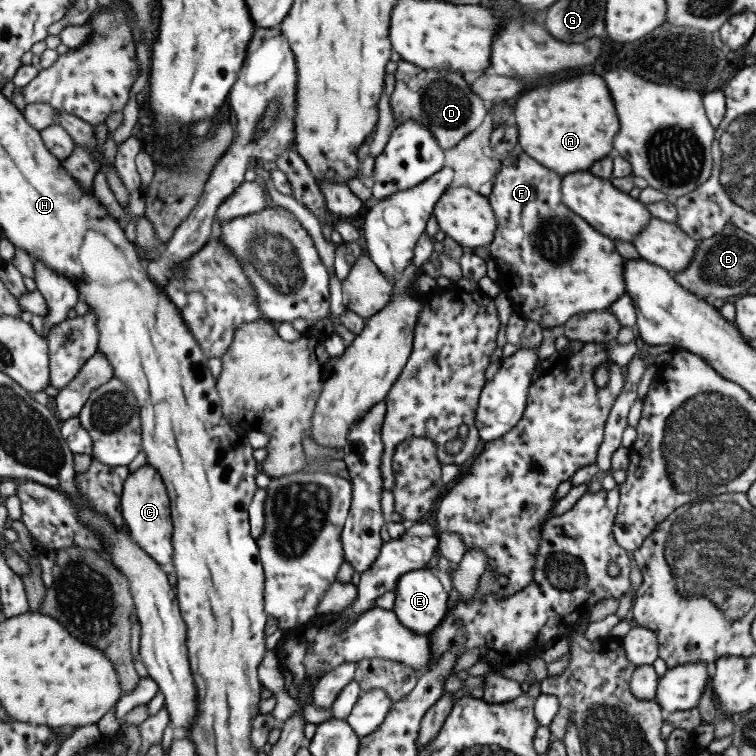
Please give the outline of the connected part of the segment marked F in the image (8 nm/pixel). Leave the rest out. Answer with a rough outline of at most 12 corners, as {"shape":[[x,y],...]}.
{"shape":[[503,156],[489,254],[543,329],[626,293],[615,242],[561,175]]}

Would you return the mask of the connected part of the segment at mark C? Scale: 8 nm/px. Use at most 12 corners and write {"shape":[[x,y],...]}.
{"shape":[[150,463],[126,477],[124,524],[158,564],[173,562],[170,499]]}

